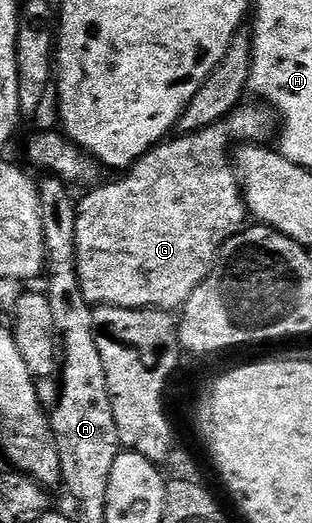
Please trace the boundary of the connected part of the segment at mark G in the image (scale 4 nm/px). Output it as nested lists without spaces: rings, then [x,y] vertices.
[[[242,104],[236,110],[232,110],[221,122],[216,122],[211,128],[203,128],[194,134],[182,134],[170,137],[168,140],[156,145],[144,154],[139,161],[118,182],[106,181],[95,190],[88,191],[78,201],[77,219],[75,220],[75,248],[77,249],[77,275],[81,291],[87,301],[94,307],[104,308],[106,306],[117,306],[120,310],[164,310],[166,312],[177,312],[184,307],[185,302],[199,288],[202,280],[213,271],[213,261],[223,248],[227,240],[246,229],[247,207],[245,198],[241,194],[241,187],[237,180],[237,172],[231,161],[231,151],[235,144],[265,144],[268,138],[275,134],[275,114],[268,105],[253,104],[248,106]]]

